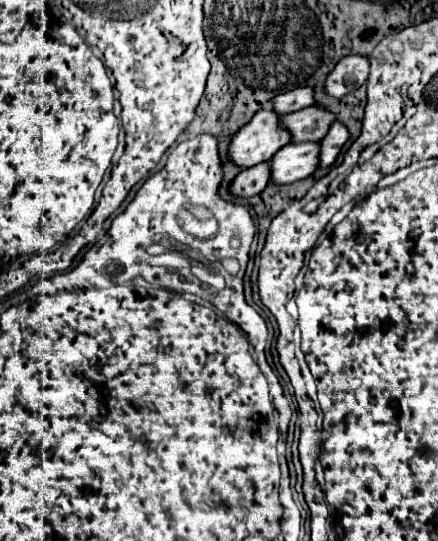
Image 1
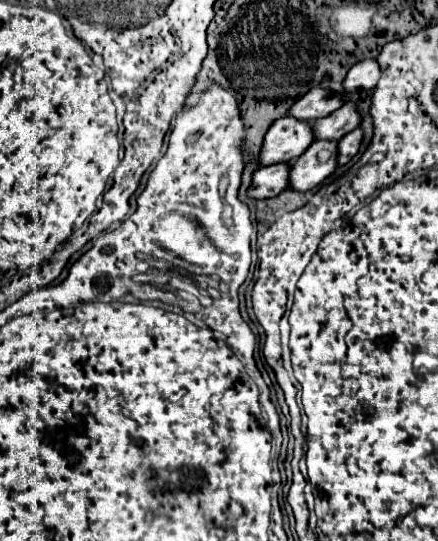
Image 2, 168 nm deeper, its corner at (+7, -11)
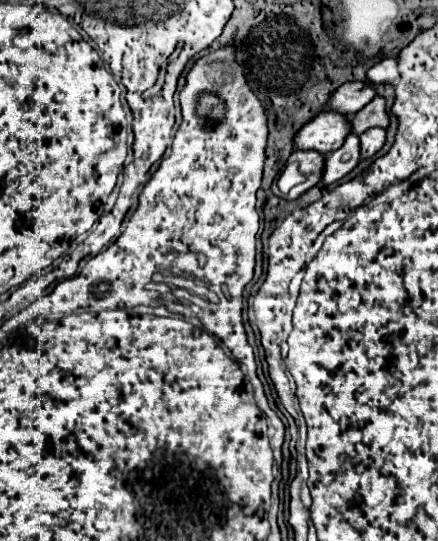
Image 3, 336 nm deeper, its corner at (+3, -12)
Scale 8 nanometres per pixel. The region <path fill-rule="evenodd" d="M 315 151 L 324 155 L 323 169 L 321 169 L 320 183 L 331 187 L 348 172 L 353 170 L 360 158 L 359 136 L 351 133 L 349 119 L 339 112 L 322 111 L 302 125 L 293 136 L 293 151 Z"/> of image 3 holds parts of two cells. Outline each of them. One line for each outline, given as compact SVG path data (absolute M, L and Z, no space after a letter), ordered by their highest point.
M324 109L294 134L293 151L315 151L326 155L340 148L350 134L349 119L346 116Z
M351 133L340 148L324 155L320 183L331 187L361 162L359 136Z

